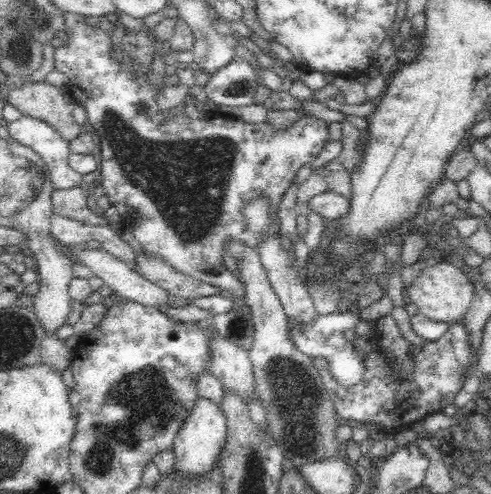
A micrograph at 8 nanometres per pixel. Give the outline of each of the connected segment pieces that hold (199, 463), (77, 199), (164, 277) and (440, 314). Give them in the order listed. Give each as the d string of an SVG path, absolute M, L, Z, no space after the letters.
M198 396L194 406L190 408L186 420L182 420L183 426L179 429L178 435L174 436L173 448L175 459L175 470L189 476L202 476L210 472L214 466L218 452L223 450L224 442L227 440L227 420L224 411L208 400L205 396Z
M79 187L55 189L51 195L53 213L76 220L83 225L103 225L106 219L97 216L87 206L87 196Z
M134 251L134 266L130 266L142 278L156 284L172 297L196 299L204 296L219 295L218 288L196 280L183 272L178 272L157 254Z
M438 259L428 268L422 270L419 276L408 285L408 297L422 313L432 322L450 323L462 321L468 312L473 299L474 288L470 278L460 266L447 259Z

